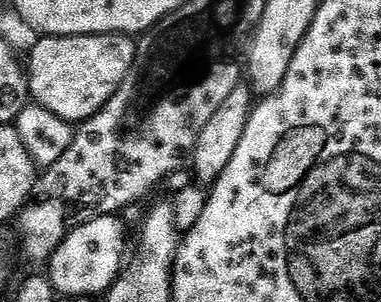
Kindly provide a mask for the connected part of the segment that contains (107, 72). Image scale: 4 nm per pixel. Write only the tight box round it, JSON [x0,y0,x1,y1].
[28,32,138,122]

